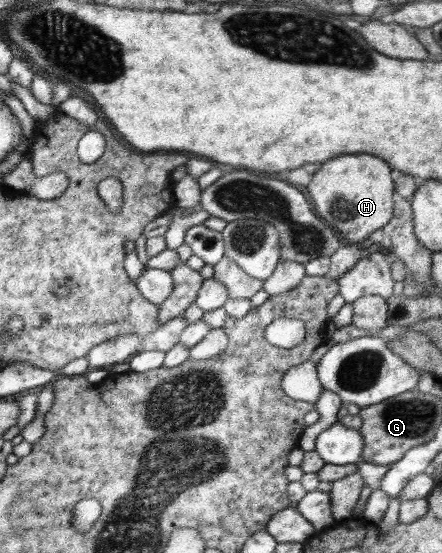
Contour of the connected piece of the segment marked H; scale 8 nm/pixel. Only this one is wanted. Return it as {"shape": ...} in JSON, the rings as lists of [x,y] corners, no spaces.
{"shape":[[[358,153],[348,156],[338,156],[322,164],[322,168],[314,174],[314,178],[305,189],[308,198],[313,203],[315,213],[336,231],[345,244],[358,244],[366,240],[372,232],[384,228],[394,216],[395,184],[392,180],[392,170],[386,160],[376,158],[372,154]]]}

